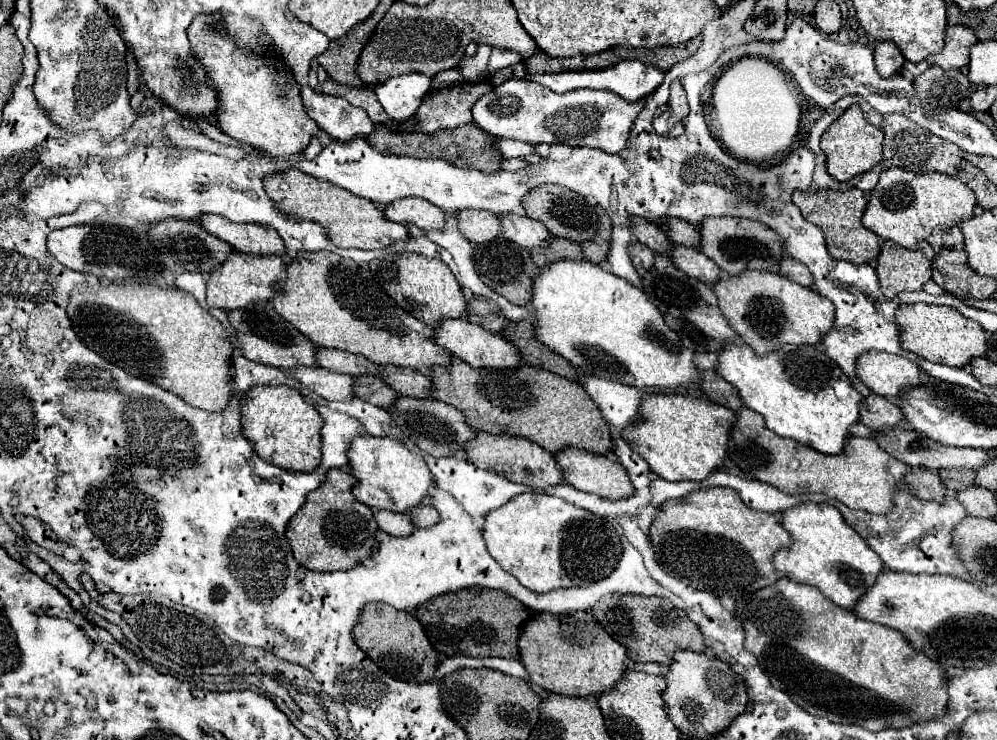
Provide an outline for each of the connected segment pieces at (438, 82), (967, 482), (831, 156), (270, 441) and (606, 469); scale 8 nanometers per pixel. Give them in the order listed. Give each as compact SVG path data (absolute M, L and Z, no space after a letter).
M453 68L453 70L447 70L447 72L439 72L435 78L433 78L433 88L439 86L439 88L445 88L445 86L453 86L461 82L461 76L459 72Z
M943 468L939 470L939 478L943 480L945 488L949 490L959 490L959 488L965 488L965 486L971 486L973 484L973 470L965 470L965 468Z
M857 104L849 106L821 136L821 150L827 156L827 172L841 182L867 172L883 158L881 142L883 142L883 132L863 118L863 112Z
M255 386L239 402L241 432L259 458L285 470L311 472L321 460L321 416L289 386Z
M569 446L569 448L555 452L553 456L555 456L555 462L559 462L559 468L563 472L565 482L571 484L577 490L591 492L591 494L597 494L597 496L603 496L603 498L609 498L609 500L627 498L627 496L633 494L633 486L627 478L625 468L621 464L615 464L615 460L605 456L605 454L593 454L593 452Z

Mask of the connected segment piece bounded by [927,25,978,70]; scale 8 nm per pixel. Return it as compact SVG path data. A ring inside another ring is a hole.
M947 26L945 30L945 48L939 54L927 58L929 64L960 69L969 64L970 48L978 41L977 37L965 26Z

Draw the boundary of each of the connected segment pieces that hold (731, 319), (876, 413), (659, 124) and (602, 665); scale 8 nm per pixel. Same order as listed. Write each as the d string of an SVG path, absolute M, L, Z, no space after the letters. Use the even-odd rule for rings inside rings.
M747 270L739 276L723 276L713 284L713 292L731 328L755 354L765 354L781 344L817 344L833 326L835 308L825 296L769 270Z
M869 394L863 398L863 408L859 408L859 422L871 430L883 430L903 422L903 414L899 406L895 406L885 396Z
M673 80L671 82L671 96L669 96L667 108L659 114L659 118L653 120L653 128L655 128L657 134L667 136L667 132L673 128L673 124L683 120L687 114L689 114L689 106L687 106L685 90L683 90L679 80Z
M547 612L533 614L519 634L519 660L529 674L529 682L539 684L547 692L567 696L597 696L625 672L627 650L613 640L591 612L571 612L553 616Z

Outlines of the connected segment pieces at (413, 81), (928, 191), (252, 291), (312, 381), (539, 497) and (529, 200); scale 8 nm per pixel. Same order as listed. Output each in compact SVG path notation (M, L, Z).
M413 72L413 74L395 76L387 80L385 84L379 84L375 88L375 94L381 106L385 108L385 112L393 120L403 122L415 114L415 110L421 104L421 98L429 90L431 90L431 78Z
M889 168L881 174L877 186L867 196L867 208L863 212L863 226L873 230L885 240L893 240L903 248L915 248L917 242L925 240L935 250L939 248L963 248L963 234L959 222L971 218L975 210L973 192L957 178L947 174L929 172L913 174L901 168Z
M233 250L227 262L223 262L207 278L207 304L223 310L245 308L259 300L273 298L273 282L285 278L285 262L279 256L251 256L239 250Z
M321 366L315 368L289 368L289 372L307 386L311 392L325 400L349 400L353 398L353 380L347 374L337 374Z
M543 492L519 494L491 510L485 518L483 538L489 554L533 592L587 586L603 580L621 556L619 536L599 516Z
M541 184L539 188L533 188L523 198L523 208L529 218L543 222L547 226L547 230L557 238L583 242L583 240L589 240L597 234L597 214L593 210L593 206L589 206L579 194L575 194L563 186Z

